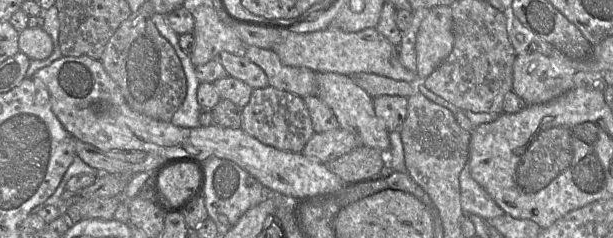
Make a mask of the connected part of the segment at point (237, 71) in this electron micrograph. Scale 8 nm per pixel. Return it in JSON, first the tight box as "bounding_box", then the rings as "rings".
{"bounding_box":[219,52,270,89],"rings":[[[221,52],[219,60],[229,76],[243,81],[251,88],[259,89],[270,86],[266,73],[244,54]]]}

